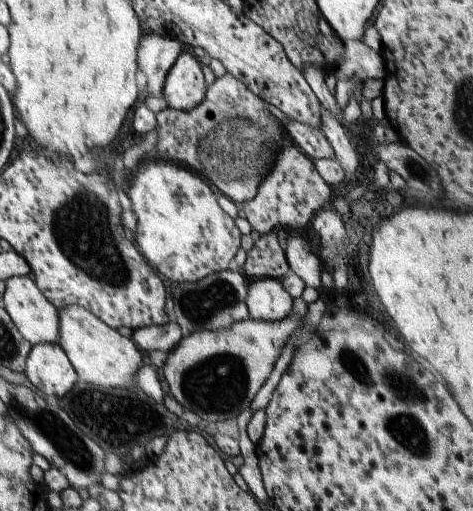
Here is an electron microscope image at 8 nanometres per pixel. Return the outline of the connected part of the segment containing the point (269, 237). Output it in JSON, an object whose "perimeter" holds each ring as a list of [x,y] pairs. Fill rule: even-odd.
{"perimeter":[[[277,230],[267,234],[256,236],[253,248],[247,252],[247,259],[244,269],[244,274],[249,281],[254,281],[264,278],[274,278],[282,280],[286,275],[291,273],[288,260],[284,248],[281,248],[277,238]]]}

